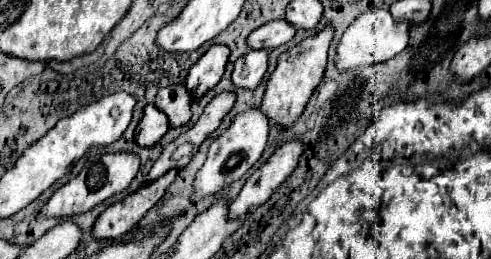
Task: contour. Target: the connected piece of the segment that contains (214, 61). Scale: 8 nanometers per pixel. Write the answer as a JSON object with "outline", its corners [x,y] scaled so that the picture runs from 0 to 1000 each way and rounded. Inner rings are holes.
{"outline":[[[432,174],[387,266],[379,297],[379,336],[395,382],[407,382],[424,344],[432,344],[456,290],[468,189],[460,174]]]}

